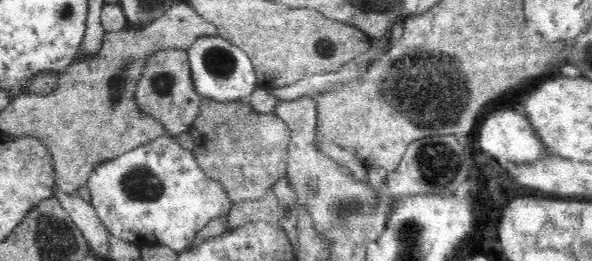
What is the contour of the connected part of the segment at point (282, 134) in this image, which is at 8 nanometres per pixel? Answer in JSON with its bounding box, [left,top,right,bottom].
[189,99,291,203]

